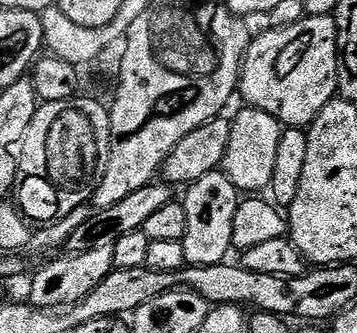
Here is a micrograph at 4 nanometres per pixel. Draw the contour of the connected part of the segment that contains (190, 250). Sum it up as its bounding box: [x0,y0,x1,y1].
[181,169,239,267]

